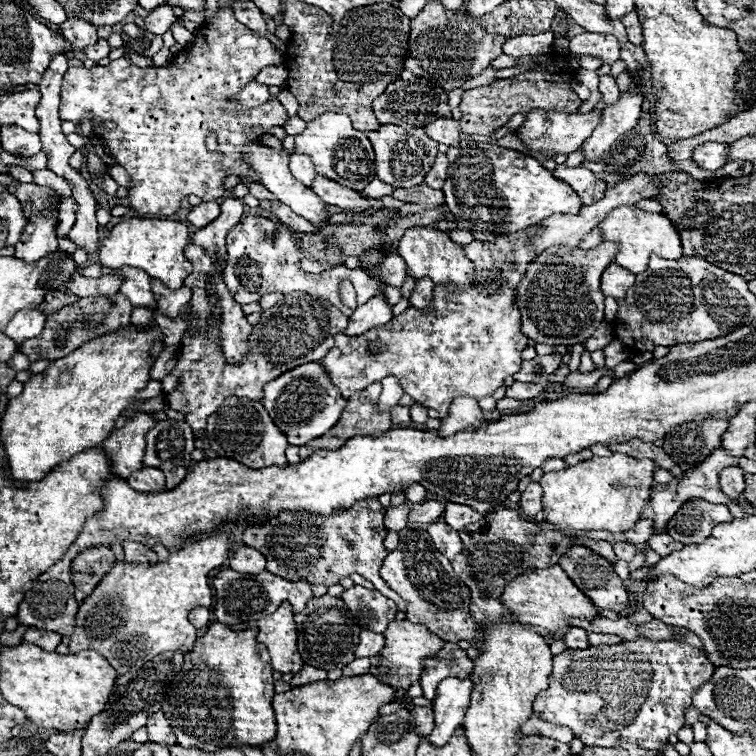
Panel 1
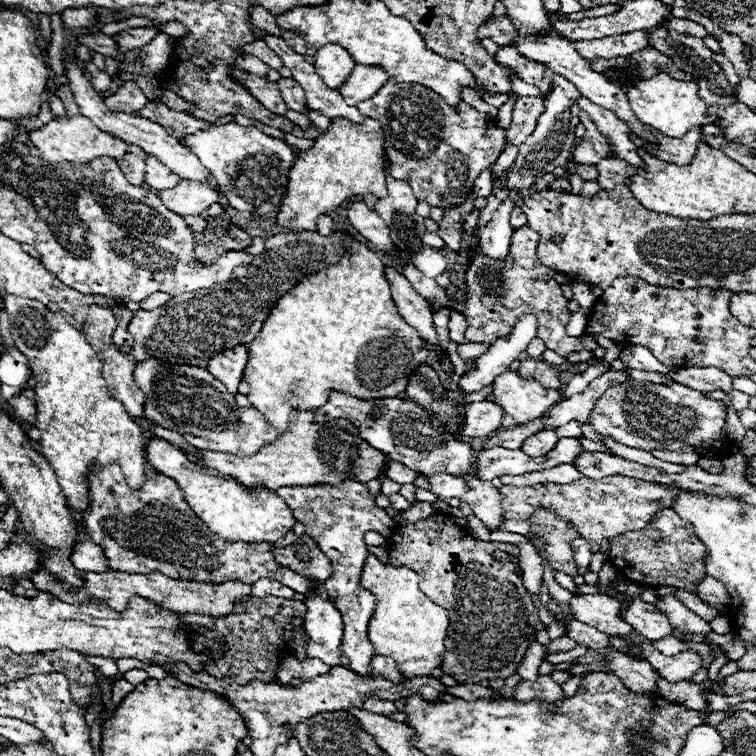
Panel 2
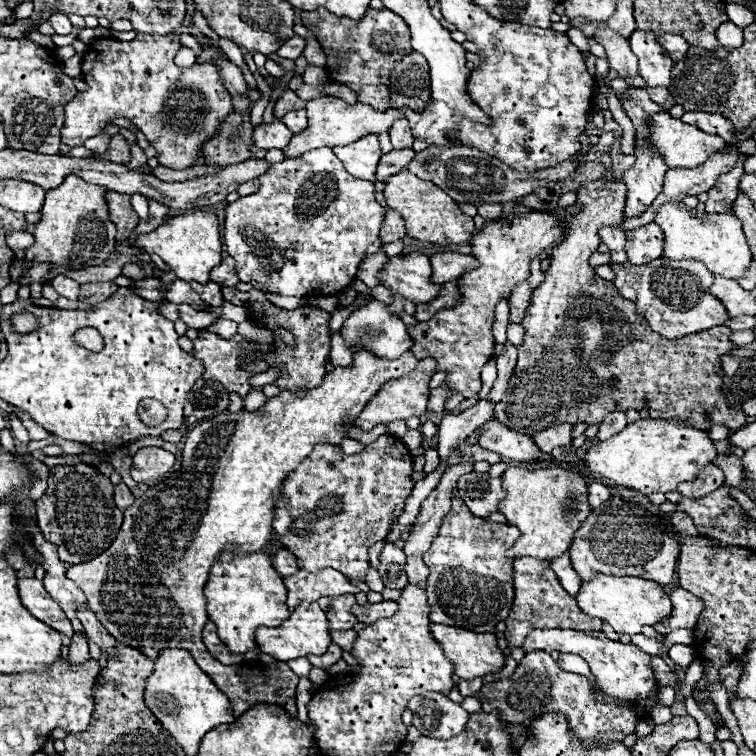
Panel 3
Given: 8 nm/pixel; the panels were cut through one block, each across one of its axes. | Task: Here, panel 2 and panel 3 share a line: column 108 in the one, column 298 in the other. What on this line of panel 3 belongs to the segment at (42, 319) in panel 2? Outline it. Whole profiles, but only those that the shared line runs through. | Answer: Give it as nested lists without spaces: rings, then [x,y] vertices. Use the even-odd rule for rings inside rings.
[[[360,350],[360,352],[354,354],[354,364],[352,364],[350,368],[336,368],[336,370],[332,370],[330,374],[324,376],[324,380],[322,380],[322,384],[320,384],[318,388],[312,388],[312,390],[306,390],[306,392],[282,390],[278,396],[268,398],[266,404],[264,404],[258,412],[250,412],[250,414],[246,414],[246,412],[218,414],[218,416],[214,416],[214,418],[204,420],[204,422],[198,424],[196,428],[192,428],[192,430],[186,434],[186,446],[184,446],[184,452],[182,452],[182,466],[180,466],[180,470],[174,472],[174,474],[172,474],[170,478],[166,478],[164,482],[160,482],[158,488],[156,488],[156,486],[150,486],[140,498],[134,500],[132,506],[128,506],[128,508],[124,510],[122,528],[120,528],[116,540],[110,544],[110,548],[108,548],[106,552],[102,552],[100,556],[96,556],[94,560],[90,560],[90,562],[86,562],[86,564],[70,566],[70,568],[66,570],[66,578],[74,580],[74,582],[84,590],[84,594],[86,594],[86,598],[88,598],[88,604],[90,604],[90,610],[96,614],[96,618],[100,620],[100,624],[110,632],[110,636],[114,636],[118,642],[122,642],[122,644],[126,644],[126,646],[130,646],[130,648],[140,650],[140,652],[142,652],[144,656],[148,656],[150,660],[156,660],[158,654],[160,654],[162,650],[168,650],[168,648],[182,648],[182,650],[188,650],[188,652],[192,654],[192,658],[196,660],[196,664],[198,664],[198,666],[212,678],[212,682],[230,698],[230,702],[232,702],[232,706],[234,706],[234,716],[242,716],[248,708],[252,708],[254,704],[260,704],[260,702],[270,702],[270,704],[280,704],[280,706],[284,706],[286,700],[294,696],[296,684],[298,684],[298,676],[296,676],[284,662],[276,662],[276,666],[266,666],[266,664],[254,660],[254,662],[246,662],[242,668],[238,668],[238,666],[234,668],[234,666],[224,666],[224,664],[220,664],[216,658],[212,658],[212,656],[208,654],[208,650],[206,650],[206,646],[204,646],[204,642],[202,642],[202,634],[200,634],[200,632],[202,632],[202,626],[208,622],[208,616],[206,616],[206,600],[204,600],[204,584],[206,584],[206,580],[208,580],[208,574],[210,574],[212,564],[218,560],[220,552],[224,552],[226,546],[234,546],[234,548],[238,548],[240,554],[246,556],[246,554],[258,552],[258,550],[268,542],[268,538],[270,538],[270,534],[272,534],[272,508],[274,508],[274,500],[276,500],[278,494],[280,494],[280,484],[282,484],[284,476],[286,476],[288,472],[292,472],[292,470],[312,452],[312,448],[314,448],[316,444],[334,444],[334,446],[338,446],[338,444],[346,438],[346,434],[344,434],[344,422],[352,424],[352,422],[354,422],[354,416],[358,416],[358,414],[362,412],[364,404],[378,392],[378,388],[380,388],[384,382],[394,380],[394,378],[400,378],[400,376],[404,376],[404,374],[408,374],[408,372],[412,372],[412,370],[416,368],[418,360],[412,356],[412,352],[406,352],[406,354],[410,354],[410,356],[400,356],[398,360],[378,360],[376,356],[370,356],[366,350]]]

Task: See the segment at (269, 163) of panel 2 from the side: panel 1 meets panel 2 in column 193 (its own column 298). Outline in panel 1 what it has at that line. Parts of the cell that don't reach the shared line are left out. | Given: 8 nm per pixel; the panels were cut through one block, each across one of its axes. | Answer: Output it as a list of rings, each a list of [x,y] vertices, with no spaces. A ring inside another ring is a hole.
[[[326,112],[308,122],[306,130],[296,136],[296,152],[308,154],[316,166],[316,172],[346,186],[362,192],[368,182],[374,180],[374,152],[372,144],[364,132],[352,128],[352,122],[346,114]]]

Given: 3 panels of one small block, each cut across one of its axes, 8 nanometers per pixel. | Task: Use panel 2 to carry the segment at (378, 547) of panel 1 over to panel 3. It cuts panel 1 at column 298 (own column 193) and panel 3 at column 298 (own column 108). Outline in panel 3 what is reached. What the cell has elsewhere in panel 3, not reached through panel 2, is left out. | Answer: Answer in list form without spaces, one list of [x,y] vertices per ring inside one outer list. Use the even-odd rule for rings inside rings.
[[[384,434],[368,444],[364,452],[352,456],[344,454],[340,446],[316,444],[312,454],[304,458],[280,486],[280,498],[274,504],[274,532],[282,546],[296,556],[300,570],[318,572],[322,568],[338,568],[350,580],[364,580],[370,568],[368,548],[384,540],[392,520],[402,514],[406,498],[414,488],[414,482],[410,480],[412,472],[412,456],[396,436]]]

